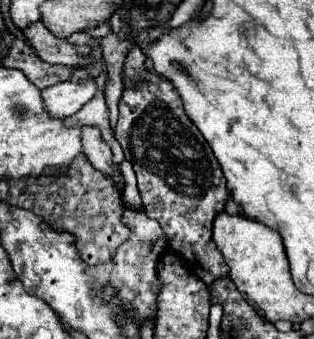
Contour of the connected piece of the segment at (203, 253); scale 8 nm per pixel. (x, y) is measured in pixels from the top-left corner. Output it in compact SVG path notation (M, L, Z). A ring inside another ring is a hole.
M136 46L130 50L122 74L130 86L124 88L120 100L120 118L114 136L134 166L144 212L162 224L170 248L194 276L208 286L218 278L228 278L230 268L212 240L214 218L224 212L224 204L230 198L216 156L184 112L178 90L158 74L146 72L146 54L142 48ZM132 76L144 82L132 86Z

